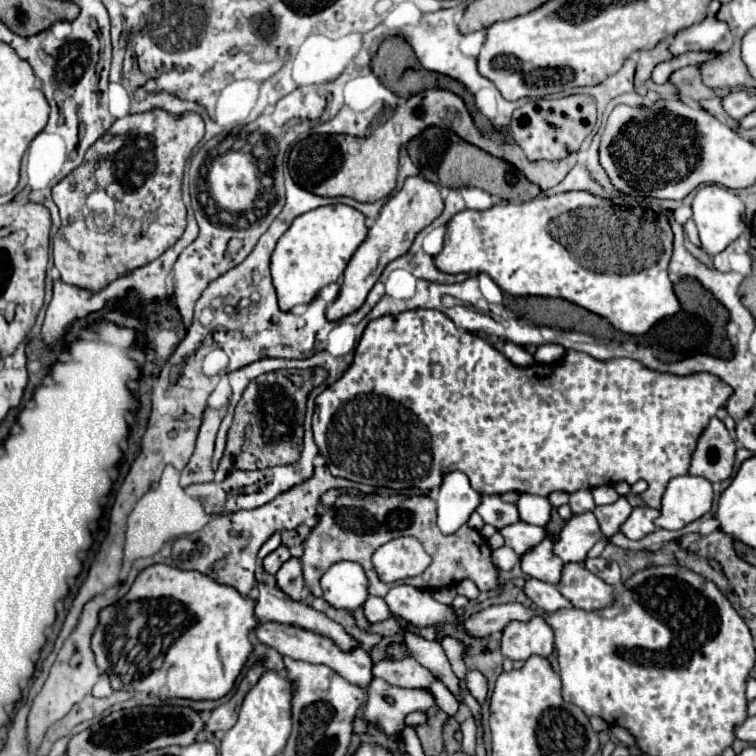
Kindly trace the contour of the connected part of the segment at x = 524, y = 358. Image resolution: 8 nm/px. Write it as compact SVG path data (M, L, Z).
M493 339L491 343L493 343L493 347L495 347L497 351L501 351L511 363L515 363L515 365L519 365L519 367L527 367L527 365L533 365L533 363L535 363L533 355L531 355L525 347L513 345L511 341L503 341L503 339Z

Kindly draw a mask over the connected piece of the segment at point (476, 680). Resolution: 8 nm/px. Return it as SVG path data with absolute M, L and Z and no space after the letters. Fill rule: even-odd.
M471 669L471 671L467 673L467 677L465 677L465 683L467 683L469 693L477 699L477 703L483 705L485 699L487 699L487 677L485 677L481 671Z

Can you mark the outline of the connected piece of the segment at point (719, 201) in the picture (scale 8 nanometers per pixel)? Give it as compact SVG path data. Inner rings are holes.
M717 184L705 185L699 189L693 201L693 221L699 229L701 245L707 255L713 257L721 253L731 241L735 241L743 233L745 229L743 213L745 213L745 203L733 193L733 190Z

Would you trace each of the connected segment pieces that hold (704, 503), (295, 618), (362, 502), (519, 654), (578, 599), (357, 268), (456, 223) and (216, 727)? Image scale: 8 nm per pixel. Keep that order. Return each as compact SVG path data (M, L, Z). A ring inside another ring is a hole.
M681 475L669 481L663 499L661 515L655 527L661 529L683 529L687 523L699 519L711 509L713 487L705 477Z
M263 581L255 585L259 591L255 599L255 617L259 621L275 621L283 625L299 625L303 629L311 629L319 635L331 637L343 651L357 647L357 641L343 631L341 625L327 619L323 613L311 609L301 601L293 601L279 587L265 587Z
M331 489L327 491L317 507L317 525L311 529L307 541L303 543L303 575L305 575L305 585L313 595L321 595L321 585L319 579L321 575L331 567L331 563L349 559L357 561L369 579L369 593L377 597L385 597L385 593L393 587L391 583L383 583L371 563L371 555L375 549L379 549L383 543L403 537L403 535L413 535L417 537L425 551L433 557L431 565L423 571L423 575L409 577L403 583L419 587L419 589L437 589L437 587L455 587L463 579L471 579L479 591L491 591L499 587L499 571L491 563L491 547L489 543L481 537L479 531L463 525L457 533L443 535L437 529L435 523L435 501L427 495L421 497L381 497L381 495L365 495L359 489ZM367 501L373 501L369 507ZM357 521L357 529L355 529Z
M533 617L527 623L509 623L503 629L501 651L505 657L517 661L527 661L531 655L549 657L555 649L553 629L545 623L543 617Z
M583 563L563 565L561 579L555 587L573 607L583 611L595 611L613 603L613 587L587 571Z
M421 175L407 177L403 187L401 187L401 191L397 191L395 195L391 195L387 199L387 203L383 205L377 221L369 229L369 235L365 237L365 241L353 253L353 257L351 257L347 269L345 269L345 275L343 275L339 297L327 307L327 319L329 321L339 321L345 315L357 311L363 305L369 289L379 279L379 275L385 269L385 265L389 261L405 255L409 251L415 235L421 229L425 229L433 219L437 219L441 215L443 207L445 207L445 203L443 203L441 191L439 191L439 187L435 183L427 181Z
M567 191L567 193L557 193L557 195L549 195L549 197L535 197L527 203L497 203L485 211L473 211L473 209L465 209L461 213L457 213L449 225L447 225L447 233L445 233L445 243L443 243L443 249L441 253L437 255L435 259L435 265L445 271L445 273L469 273L469 271L475 271L475 273L487 273L505 293L511 293L511 295L519 295L519 297L525 297L525 295L541 295L541 297L563 297L579 307L585 307L587 311L591 313L597 313L601 317L605 317L615 329L623 331L623 333L631 333L631 335L643 335L647 333L659 319L663 317L671 317L675 315L677 311L681 311L681 305L673 293L673 285L669 281L669 261L671 261L671 255L673 255L673 231L671 231L671 225L667 221L665 215L661 213L651 213L651 211L643 211L643 209L637 209L637 211L619 211L609 199L603 199L603 197L597 197L589 191Z
M239 693L231 701L227 701L227 703L219 705L217 709L211 711L211 715L209 715L207 723L205 723L205 731L221 733L221 731L231 729L235 725L235 721L237 721L237 717L235 717L237 707L239 707Z

